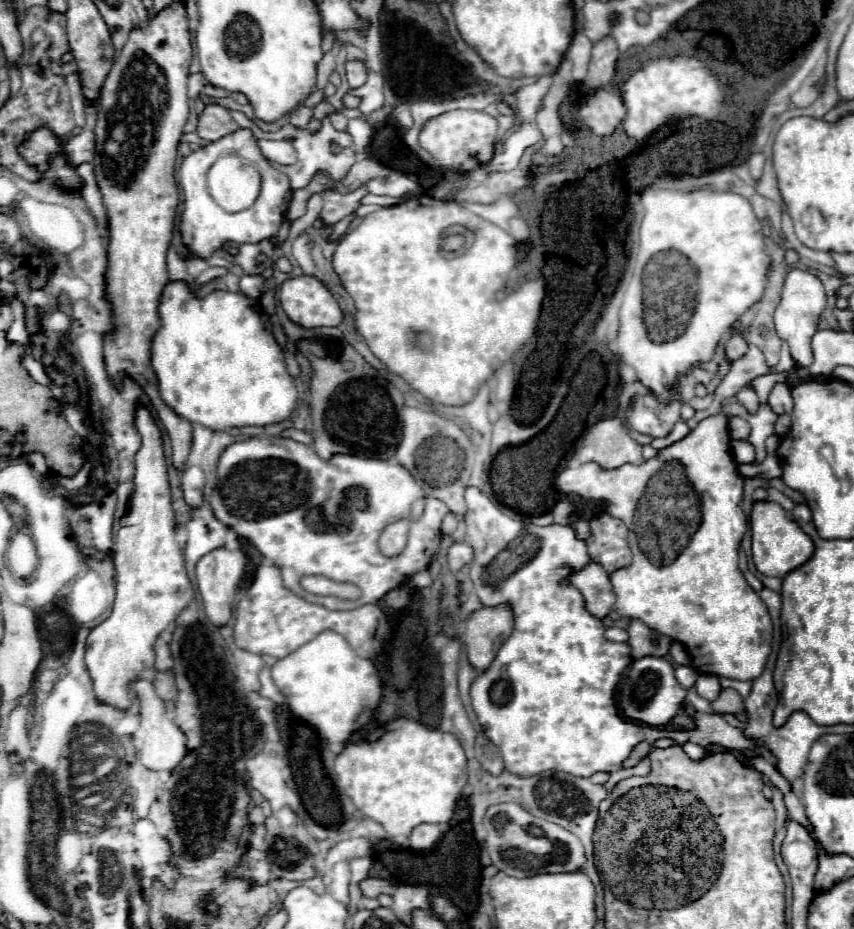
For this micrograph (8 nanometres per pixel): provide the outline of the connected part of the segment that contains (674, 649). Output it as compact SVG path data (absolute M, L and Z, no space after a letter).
M673 642L669 656L671 656L671 658L673 658L673 662L675 662L675 664L679 664L679 666L691 666L691 658L689 658L687 650L685 650L679 642Z

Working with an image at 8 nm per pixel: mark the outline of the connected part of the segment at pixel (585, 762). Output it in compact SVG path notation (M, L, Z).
M467 488L465 492L465 500L467 500L467 514L465 514L465 524L467 524L467 542L469 546L475 550L475 556L473 556L473 562L471 562L471 580L473 580L473 588L481 600L483 606L499 606L499 604L509 604L511 610L513 610L513 632L511 636L503 642L503 646L499 648L493 664L489 666L487 672L479 674L477 680L473 682L471 686L471 704L473 704L473 710L477 714L477 720L479 724L483 726L483 732L485 736L495 744L499 746L501 750L501 756L503 756L503 762L505 762L505 768L511 772L511 774L517 774L517 776L533 776L533 774L539 774L539 772L545 772L545 770L557 770L557 772L567 772L567 774L573 774L573 776L581 776L581 778L589 778L591 774L595 772L615 772L621 768L623 760L631 754L631 750L644 739L644 726L639 722L634 722L625 718L619 708L617 708L617 700L615 700L615 694L617 694L617 688L619 688L619 682L623 678L623 672L627 670L627 666L633 662L631 660L631 648L629 644L625 642L609 642L603 632L605 632L605 626L599 618L591 616L585 608L585 602L583 602L583 594L569 582L569 574L585 568L591 558L587 554L587 544L583 540L575 540L575 532L571 532L569 526L559 526L559 524L551 524L551 526L535 526L535 524L523 524L521 520L513 520L509 516L505 516L497 506L493 506L493 502L483 494L479 492L477 488Z

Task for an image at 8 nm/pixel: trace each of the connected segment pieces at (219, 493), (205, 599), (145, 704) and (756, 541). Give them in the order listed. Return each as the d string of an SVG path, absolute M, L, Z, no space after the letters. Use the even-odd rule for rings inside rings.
M251 438L231 444L217 464L217 486L211 494L211 508L219 522L233 528L237 536L247 538L267 562L277 566L283 576L283 584L297 596L321 604L331 610L353 610L363 604L381 600L389 590L401 586L409 576L425 570L441 542L441 520L449 508L435 498L423 498L425 510L419 520L411 524L407 546L397 556L383 556L379 552L379 536L385 526L407 518L413 502L423 498L423 490L407 468L393 464L391 460L373 460L349 454L335 454L323 460L315 454L313 446L295 442L291 438ZM309 574L321 574L335 582L351 582L361 590L359 600L339 600L333 596L313 596L299 586L299 580Z
M217 548L199 560L199 564L197 564L197 590L199 590L201 602L203 602L203 610L215 626L225 626L229 622L235 588L237 588L239 580L243 578L243 574L245 574L245 554L241 550L231 552L225 548Z
M135 680L133 690L137 692L137 698L141 702L141 728L133 734L133 744L135 744L137 756L139 756L141 764L151 768L151 770L171 772L183 760L183 756L187 754L187 746L185 746L187 738L183 736L183 732L179 732L175 722L167 716L165 702L157 696L153 682Z
M755 502L751 510L751 534L753 534L753 562L765 576L783 578L791 570L805 564L813 554L811 538L789 518L789 514L777 502Z

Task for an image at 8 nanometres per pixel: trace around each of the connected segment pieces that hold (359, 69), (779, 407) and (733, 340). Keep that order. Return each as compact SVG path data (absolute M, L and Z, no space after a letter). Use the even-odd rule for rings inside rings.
M347 62L345 64L345 74L347 74L347 82L349 82L351 90L363 86L365 80L367 80L367 70L365 70L363 62Z
M775 384L769 394L769 406L775 414L789 414L793 408L791 390L787 384Z
M733 334L727 342L723 342L723 350L729 360L739 360L747 352L747 342L741 334Z

